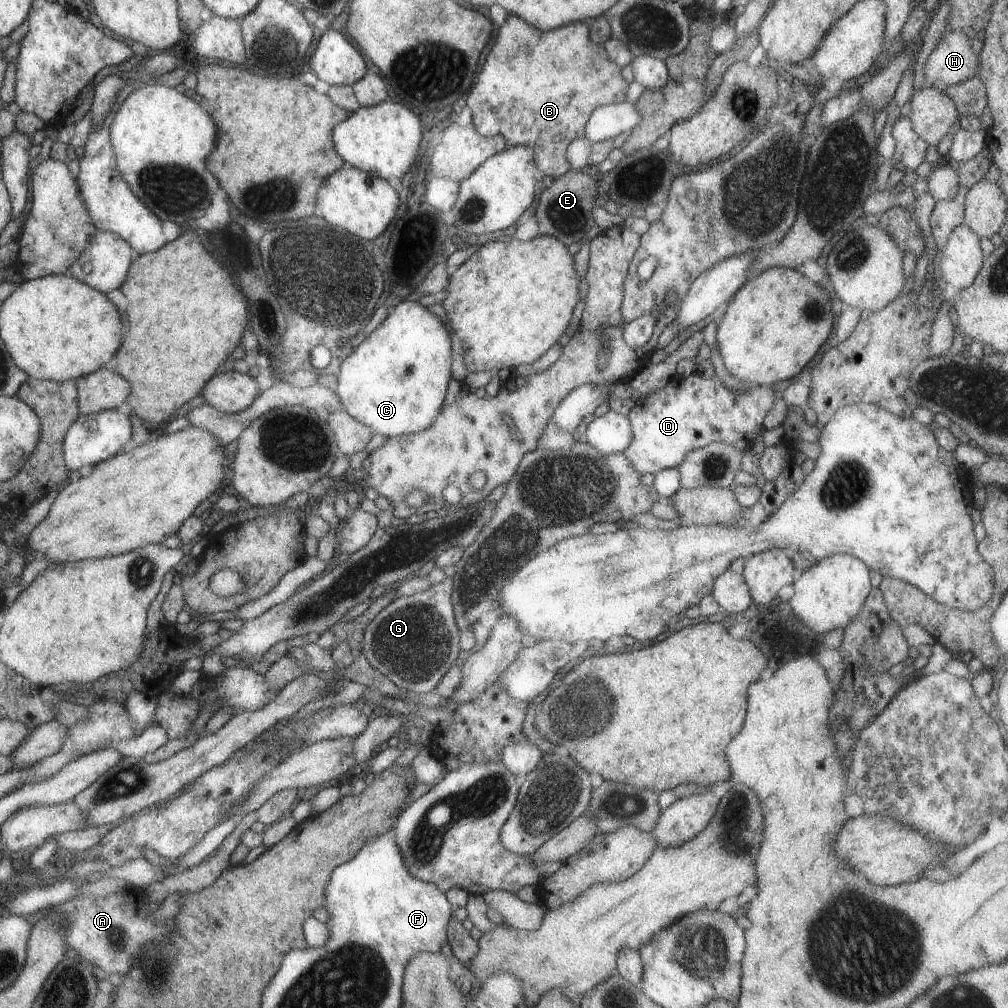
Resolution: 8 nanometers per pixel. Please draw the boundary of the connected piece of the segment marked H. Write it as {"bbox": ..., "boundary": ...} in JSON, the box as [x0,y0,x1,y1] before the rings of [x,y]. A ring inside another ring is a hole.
{"bbox":[923,31,979,87],"boundary":[[[964,31],[943,33],[923,65],[925,87],[933,82],[954,85],[977,76],[979,54],[971,46],[971,36]]]}

